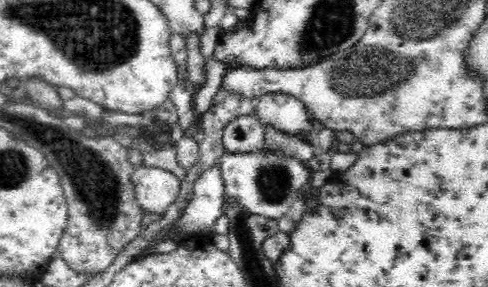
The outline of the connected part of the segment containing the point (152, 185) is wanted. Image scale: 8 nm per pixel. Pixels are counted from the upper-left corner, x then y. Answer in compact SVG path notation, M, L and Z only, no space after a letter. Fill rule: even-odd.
M141 165L135 168L131 181L135 190L135 200L144 215L151 213L163 217L181 189L180 179L176 175L157 167Z

